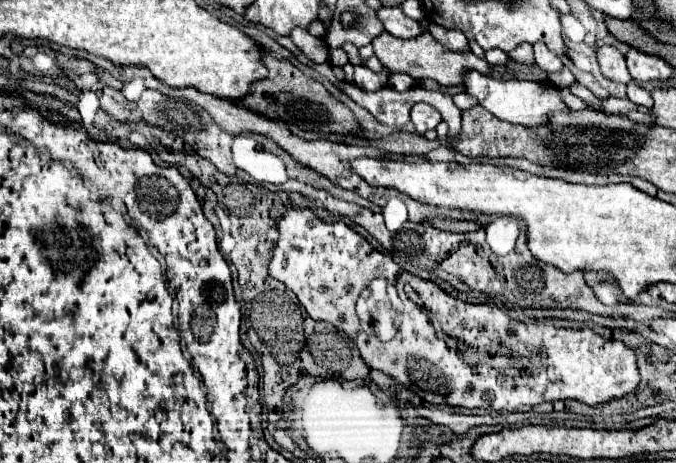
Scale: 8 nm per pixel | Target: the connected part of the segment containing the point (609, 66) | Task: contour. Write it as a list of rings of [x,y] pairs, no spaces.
[[[601,47],[597,49],[597,61],[601,65],[601,71],[607,79],[617,83],[629,83],[631,75],[625,65],[625,57],[615,47]]]

